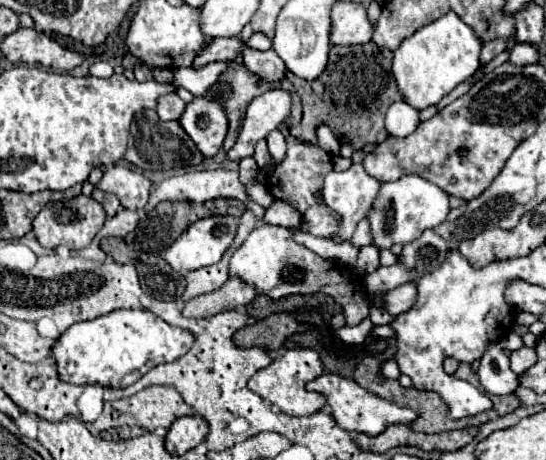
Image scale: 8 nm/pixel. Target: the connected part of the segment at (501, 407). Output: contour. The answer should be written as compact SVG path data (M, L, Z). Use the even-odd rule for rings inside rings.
M511 393L511 395L501 395L501 397L499 397L499 395L491 395L489 399L493 401L493 413L499 415L499 417L515 411L515 409L521 405L521 401L517 399L515 393Z

